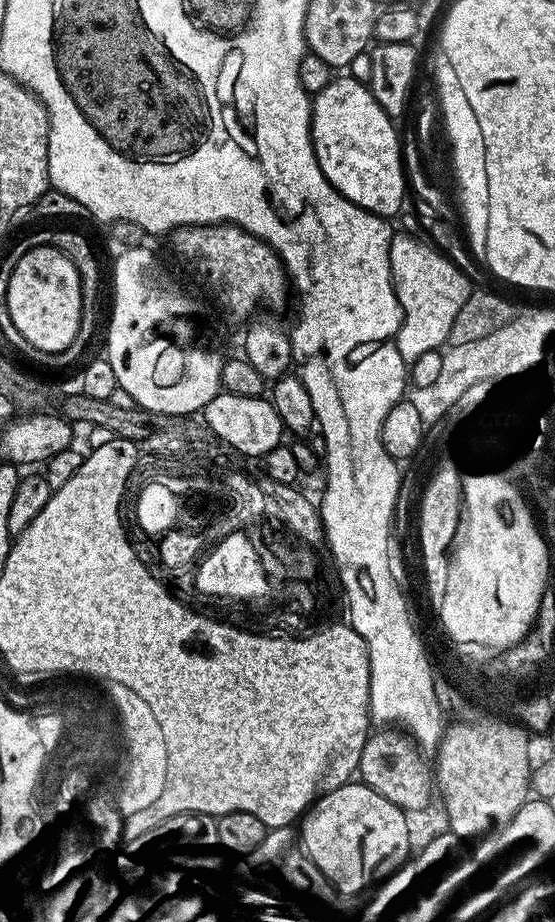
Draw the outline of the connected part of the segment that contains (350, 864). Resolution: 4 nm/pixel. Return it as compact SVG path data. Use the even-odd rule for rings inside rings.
M353 786L328 800L323 800L304 820L302 835L304 846L320 873L331 884L338 885L345 896L359 898L382 890L382 886L398 878L398 874L402 874L404 869L409 867L411 860L408 859L412 856L412 828L408 824L411 824L410 817L383 800L378 793L363 786Z

